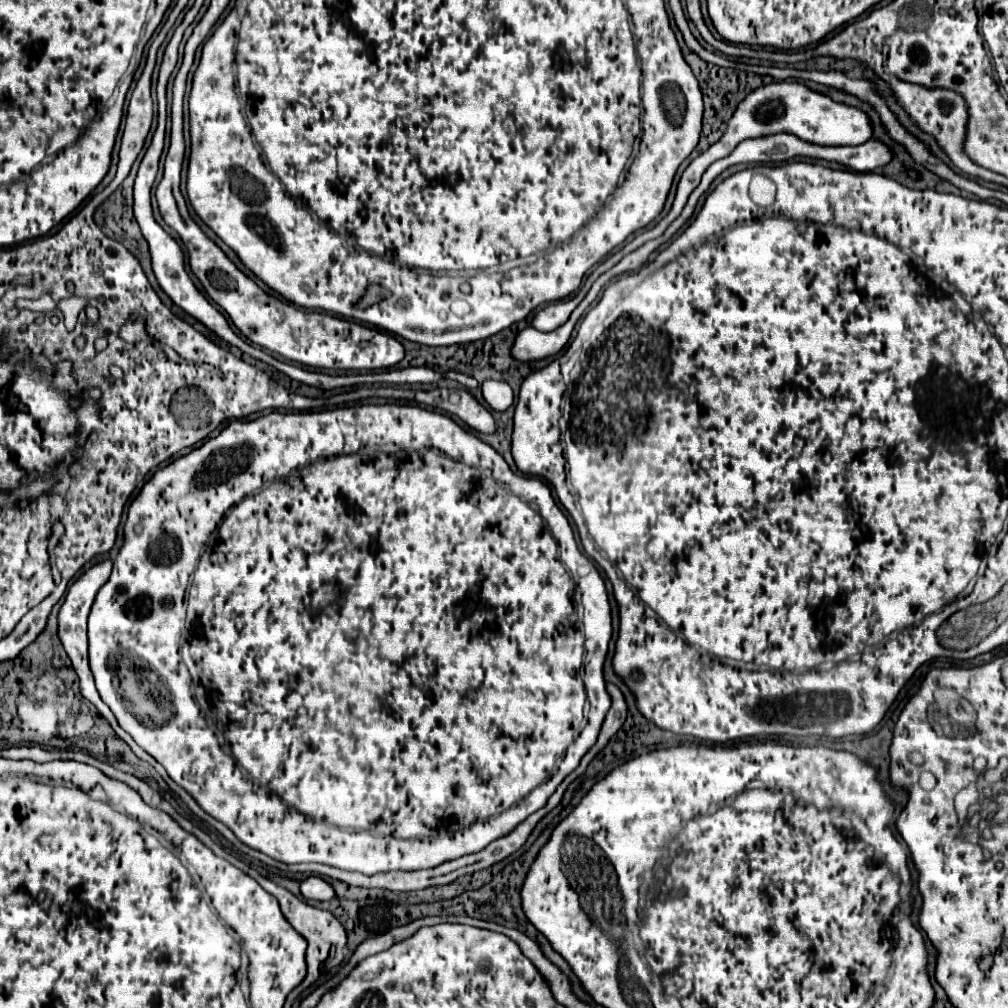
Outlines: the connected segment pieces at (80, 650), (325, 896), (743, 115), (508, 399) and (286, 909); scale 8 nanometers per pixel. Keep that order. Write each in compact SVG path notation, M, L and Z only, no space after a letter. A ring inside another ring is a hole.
M100 560L98 564L90 566L68 590L66 594L66 600L58 612L58 638L72 662L72 668L78 676L84 676L84 680L94 680L92 678L92 672L88 668L88 637L87 637L87 622L88 614L90 614L90 606L94 602L94 596L96 592L100 590L100 586L108 580L110 576L110 570L112 570L112 562L110 560Z
M310 876L302 882L300 886L302 890L302 896L308 898L308 900L332 900L336 898L336 892L334 892L334 886L318 876Z
M782 80L782 82L772 82L772 84L766 84L766 86L760 86L756 88L754 92L750 92L736 108L734 116L730 118L728 122L728 128L724 132L724 136L714 144L710 146L704 154L700 154L698 158L692 160L692 164L684 170L680 182L678 182L678 192L676 192L676 200L672 204L672 210L668 212L666 218L662 218L654 228L646 230L646 232L640 232L632 242L628 242L624 248L620 248L616 254L608 256L596 270L594 274L588 278L588 284L584 288L580 288L576 292L576 296L568 298L568 300L562 300L562 302L554 302L554 304L548 304L546 308L542 308L532 326L542 330L542 332L552 332L556 328L560 328L568 318L570 314L574 312L574 308L582 302L582 298L586 296L590 284L600 276L604 274L608 268L612 268L614 264L618 264L626 254L634 252L636 248L640 248L644 242L648 240L654 240L658 236L664 234L664 230L676 220L676 216L680 216L684 204L688 202L688 196L692 194L692 190L700 184L700 178L702 174L706 172L706 168L728 156L742 140L746 138L756 138L756 136L768 136L768 134L776 134L776 132L790 132L790 134L796 134L798 138L802 140L808 140L808 142L816 142L816 144L824 144L824 146L856 146L856 144L864 144L872 138L872 120L868 118L866 112L862 112L860 108L854 108L854 106L848 106L848 104L842 104L842 102L834 102L830 96L826 94L820 94L820 92L814 92L810 90L806 84L798 82L798 80Z
M486 380L482 384L482 394L493 411L505 411L512 404L512 388L506 382Z
M260 876L260 884L264 884L262 888L264 888L266 892L270 892L272 896L278 898L280 908L282 908L282 914L286 916L286 920L308 940L308 952L306 952L308 976L306 976L306 980L302 982L300 988L308 988L308 986L314 984L324 972L330 972L332 968L338 968L338 966L340 966L340 960L344 960L344 946L346 946L346 930L344 930L344 926L342 926L330 912L320 910L320 908L314 908L314 906L298 900L292 892L288 892L286 888L274 884L272 880Z

